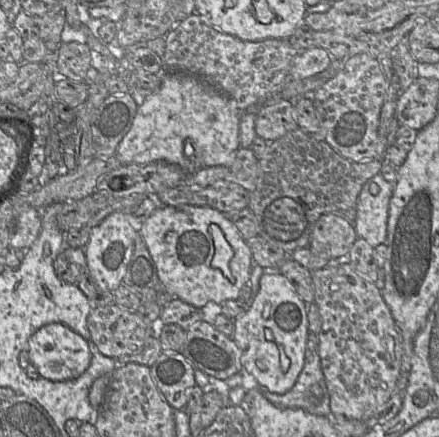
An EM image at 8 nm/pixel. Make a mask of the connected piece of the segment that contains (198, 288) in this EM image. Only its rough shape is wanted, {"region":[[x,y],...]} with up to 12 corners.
{"region":[[159,206],[139,234],[166,291],[238,300],[251,249],[215,209]]}

